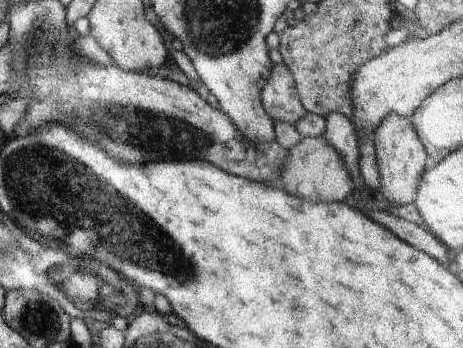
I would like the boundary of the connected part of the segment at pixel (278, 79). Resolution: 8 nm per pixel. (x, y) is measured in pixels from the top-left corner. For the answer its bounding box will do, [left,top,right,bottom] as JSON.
[261,62,307,127]

